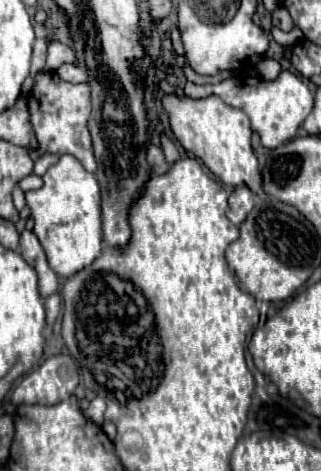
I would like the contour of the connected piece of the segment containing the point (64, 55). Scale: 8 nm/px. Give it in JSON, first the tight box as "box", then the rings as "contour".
{"box":[45,41,75,71],"contour":[[[49,41],[49,55],[47,55],[47,65],[45,65],[47,71],[55,71],[63,63],[73,63],[73,61],[75,61],[73,51],[67,45],[63,45],[61,41]]]}

